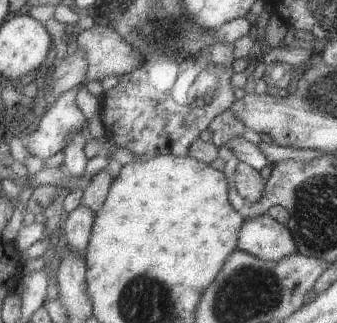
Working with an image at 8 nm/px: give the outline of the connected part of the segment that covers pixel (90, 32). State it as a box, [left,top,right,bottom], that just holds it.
[76,24,142,81]

